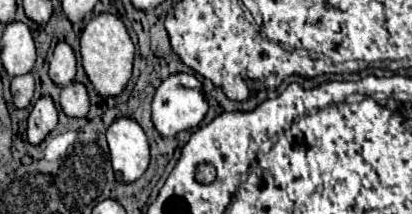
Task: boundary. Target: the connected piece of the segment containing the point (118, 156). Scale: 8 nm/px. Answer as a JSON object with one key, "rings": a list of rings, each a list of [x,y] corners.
{"rings":[[[118,118],[110,124],[106,140],[116,180],[124,184],[138,180],[146,172],[150,160],[150,146],[142,126],[138,126],[134,118]]]}

